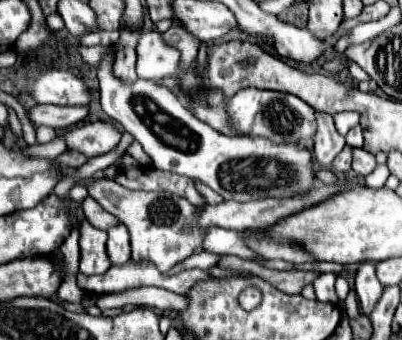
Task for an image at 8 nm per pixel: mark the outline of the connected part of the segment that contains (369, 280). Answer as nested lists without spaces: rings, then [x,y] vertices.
[[[362,263],[358,273],[356,273],[356,295],[358,295],[358,305],[360,311],[368,317],[370,311],[374,311],[374,303],[382,297],[384,287],[380,285],[376,277],[374,263]]]

